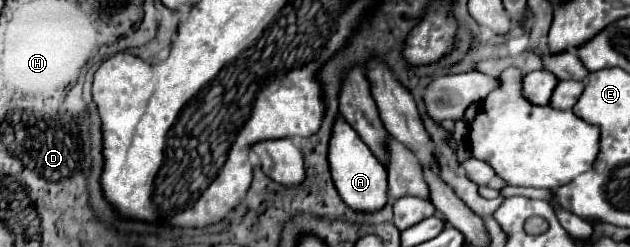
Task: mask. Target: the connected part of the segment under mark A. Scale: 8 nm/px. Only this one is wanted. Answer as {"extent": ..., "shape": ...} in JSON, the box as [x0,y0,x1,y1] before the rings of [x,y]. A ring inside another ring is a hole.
{"extent":[329,118,389,212],"shape":[[[343,118],[335,122],[335,132],[331,136],[331,148],[329,148],[329,166],[335,188],[351,210],[377,212],[387,204],[387,194],[389,194],[387,170],[379,164],[379,160],[373,156],[367,144]]]}

